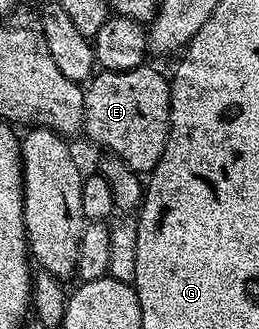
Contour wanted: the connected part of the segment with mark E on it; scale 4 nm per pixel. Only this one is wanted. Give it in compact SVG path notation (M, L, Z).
M150 66L132 68L122 72L101 70L88 81L85 88L84 135L89 135L106 153L123 158L131 170L148 174L159 162L169 137L169 85L167 76Z

